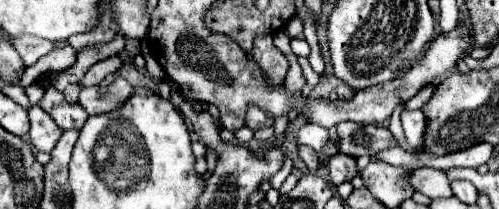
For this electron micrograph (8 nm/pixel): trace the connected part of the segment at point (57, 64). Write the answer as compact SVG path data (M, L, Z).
M66 44L62 50L52 50L44 58L40 58L40 62L36 64L36 68L40 70L40 74L46 72L46 70L58 70L58 72L62 72L68 66L74 64L74 56L76 56L74 48L70 44Z

